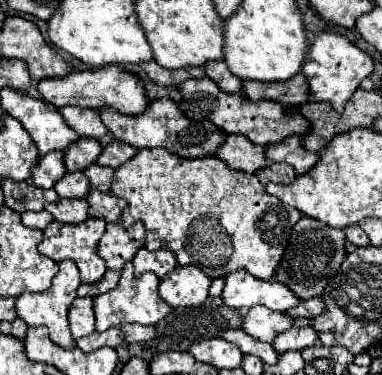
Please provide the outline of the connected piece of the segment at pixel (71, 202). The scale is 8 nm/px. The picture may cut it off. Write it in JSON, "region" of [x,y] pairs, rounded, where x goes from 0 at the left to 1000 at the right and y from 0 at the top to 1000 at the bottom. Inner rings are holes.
{"region":[[[162,531],[152,541],[131,541],[120,552],[126,568],[141,573],[147,589],[204,600],[230,584],[230,541],[225,531]]]}

